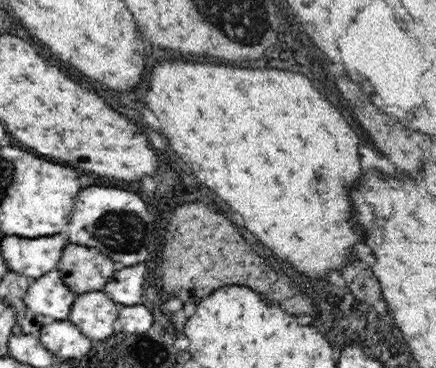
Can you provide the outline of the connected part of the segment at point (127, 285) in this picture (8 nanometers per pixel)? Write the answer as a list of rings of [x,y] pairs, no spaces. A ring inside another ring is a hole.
[[[145,265],[121,268],[113,273],[104,285],[104,292],[115,302],[123,306],[145,303]]]

